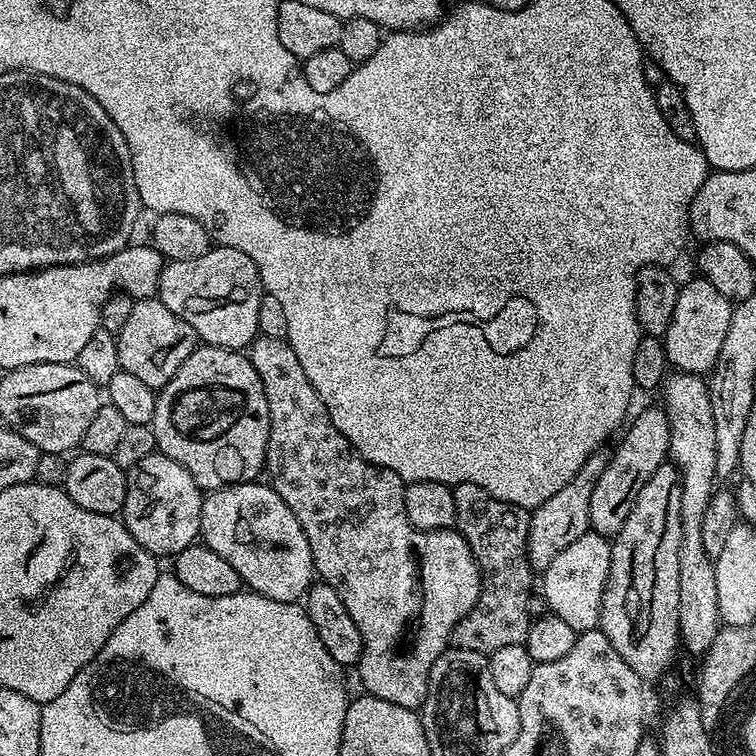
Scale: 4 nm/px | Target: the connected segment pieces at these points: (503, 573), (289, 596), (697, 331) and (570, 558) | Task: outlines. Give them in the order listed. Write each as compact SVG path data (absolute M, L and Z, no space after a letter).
M462 482L452 488L454 494L454 510L456 511L455 531L466 538L480 565L482 583L480 597L476 605L456 623L452 631L451 643L462 650L491 654L494 650L502 650L502 646L523 644L528 637L528 599L532 596L532 575L534 569L528 561L528 535L530 534L530 512L527 508L519 508L510 502L502 502L494 498L482 486L474 486L474 482Z
M260 483L229 484L227 488L209 491L200 501L200 536L203 544L214 550L214 554L222 554L222 558L238 570L241 581L251 591L274 602L295 604L314 583L310 542L306 542L306 534L302 526L298 526L298 518L294 518L290 506L286 506L286 502L282 502L280 495L267 483Z
M702 278L683 281L680 284L678 303L674 306L674 318L670 318L670 326L662 338L667 363L677 372L689 372L695 376L711 373L718 362L718 354L722 354L722 342L726 338L726 330L730 330L733 303L722 298L710 282Z
M587 531L582 538L570 542L550 566L543 569L544 600L548 603L547 611L551 615L562 618L577 634L591 632L599 625L602 594L606 590L606 582L610 574L610 556L612 540L599 536L597 532Z

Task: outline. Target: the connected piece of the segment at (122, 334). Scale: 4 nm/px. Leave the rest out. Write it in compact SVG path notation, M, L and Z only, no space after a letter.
M158 298L137 299L130 310L130 318L126 318L115 338L121 369L135 374L141 382L146 382L146 386L157 390L165 388L170 378L178 374L182 362L186 362L198 346L195 330Z

